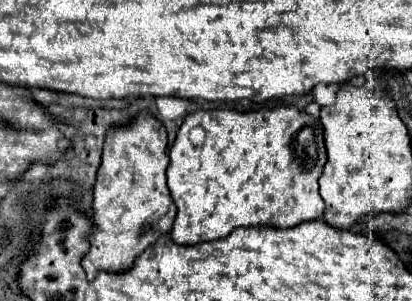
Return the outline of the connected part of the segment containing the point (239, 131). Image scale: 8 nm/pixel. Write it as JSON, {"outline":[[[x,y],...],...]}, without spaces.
{"outline":[[[293,106],[243,114],[233,110],[193,112],[181,124],[177,140],[169,150],[169,158],[167,184],[177,206],[177,216],[169,232],[173,242],[219,240],[231,234],[237,226],[293,228],[309,220],[319,220],[325,212],[317,184],[327,160],[323,128],[319,120]]]}

